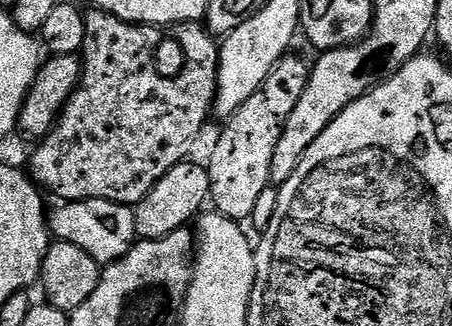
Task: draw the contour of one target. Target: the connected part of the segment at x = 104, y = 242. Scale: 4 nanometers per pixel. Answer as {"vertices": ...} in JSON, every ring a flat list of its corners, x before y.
{"vertices":[[72,200,57,205,59,208,49,213,48,227,50,235,55,241,80,246,84,254,88,254,99,266,111,264,113,260,119,260,136,243,134,234,134,210,129,204,117,204,107,200]]}

